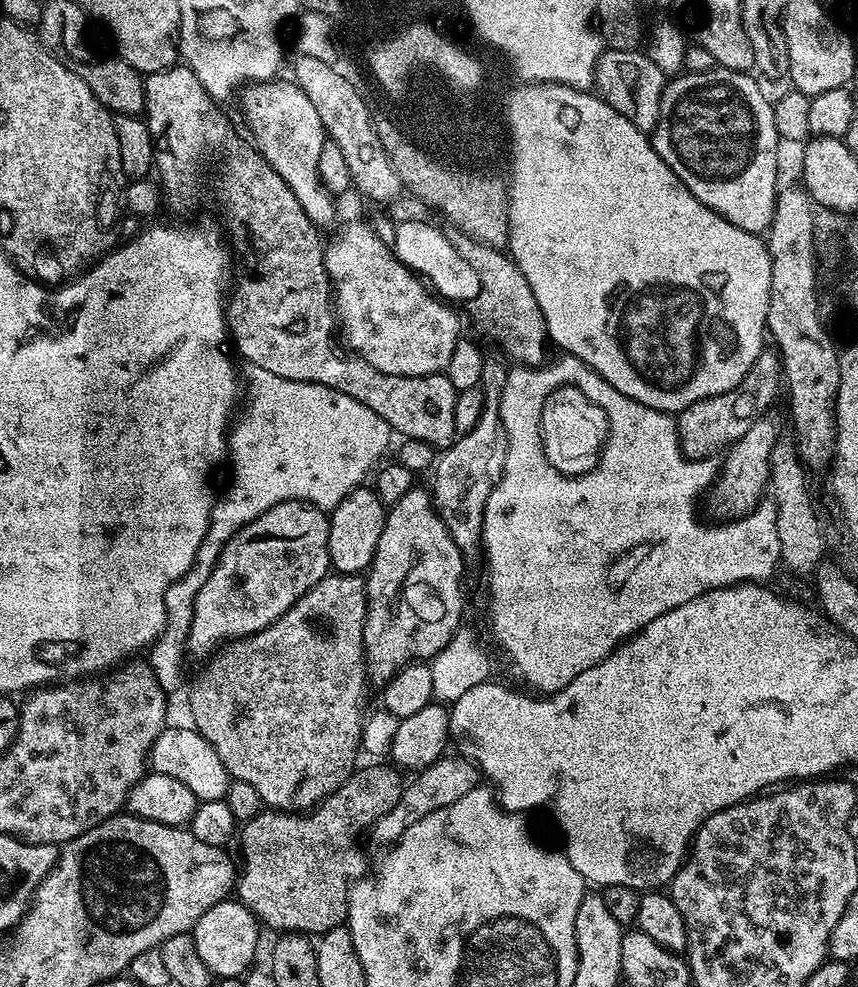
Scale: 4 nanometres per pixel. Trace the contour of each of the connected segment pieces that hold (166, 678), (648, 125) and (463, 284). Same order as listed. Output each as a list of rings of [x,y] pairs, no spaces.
[[[204,539],[192,569],[178,582],[172,583],[166,592],[166,626],[164,627],[163,634],[155,641],[148,654],[150,655],[148,665],[152,671],[153,681],[161,693],[165,695],[174,693],[182,682],[190,623],[193,621],[194,602],[197,600],[198,590],[205,585],[220,556],[221,554],[216,552],[216,544],[208,544],[208,541]]]
[[[608,48],[601,52],[596,63],[595,87],[599,95],[610,106],[614,106],[614,110],[618,110],[622,118],[634,122],[634,126],[638,126],[638,130],[645,134],[651,133],[660,121],[660,103],[665,83],[664,72],[658,70],[652,59],[640,50],[628,52]]]
[[[401,221],[398,226],[396,257],[417,275],[424,277],[433,291],[445,301],[460,300],[467,304],[478,296],[480,282],[476,272],[448,240],[445,231],[428,222]]]

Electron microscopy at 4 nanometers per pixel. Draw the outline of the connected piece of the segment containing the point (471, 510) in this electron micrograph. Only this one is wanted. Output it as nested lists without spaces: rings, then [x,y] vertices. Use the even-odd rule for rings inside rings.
[[[485,359],[480,380],[484,389],[482,418],[478,418],[478,426],[474,426],[474,430],[457,435],[456,441],[439,453],[434,465],[436,477],[430,483],[432,503],[465,558],[472,558],[475,552],[477,555],[481,551],[486,502],[504,472],[510,433],[504,429],[500,417],[500,401],[504,398],[504,388],[509,379],[510,368],[502,361]]]

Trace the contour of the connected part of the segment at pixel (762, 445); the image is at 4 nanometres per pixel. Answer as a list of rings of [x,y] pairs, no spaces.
[[[768,414],[761,416],[754,422],[754,426],[750,426],[750,430],[746,430],[746,434],[742,434],[742,438],[738,438],[736,444],[727,449],[717,480],[706,496],[708,512],[712,515],[709,517],[713,521],[738,520],[741,516],[747,516],[765,499],[772,474],[772,451],[776,443],[782,439],[779,422],[771,420],[770,417]]]

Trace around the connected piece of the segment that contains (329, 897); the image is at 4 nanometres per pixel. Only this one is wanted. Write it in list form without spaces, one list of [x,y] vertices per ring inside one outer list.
[[[372,762],[369,768],[353,771],[341,788],[307,814],[261,810],[239,829],[242,867],[234,892],[265,929],[277,928],[280,934],[319,934],[347,921],[348,893],[365,875],[360,835],[386,810],[394,810],[406,787],[400,781],[401,773],[385,764]]]

